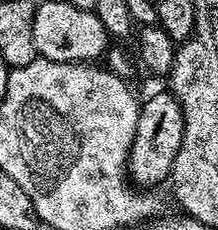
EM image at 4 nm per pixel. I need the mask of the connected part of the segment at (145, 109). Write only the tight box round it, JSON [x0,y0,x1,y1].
[127,91,183,191]

